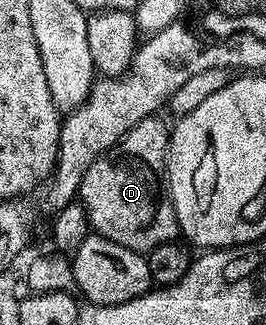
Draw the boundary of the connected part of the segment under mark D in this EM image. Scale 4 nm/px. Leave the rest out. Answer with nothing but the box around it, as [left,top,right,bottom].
[78,116,180,256]

